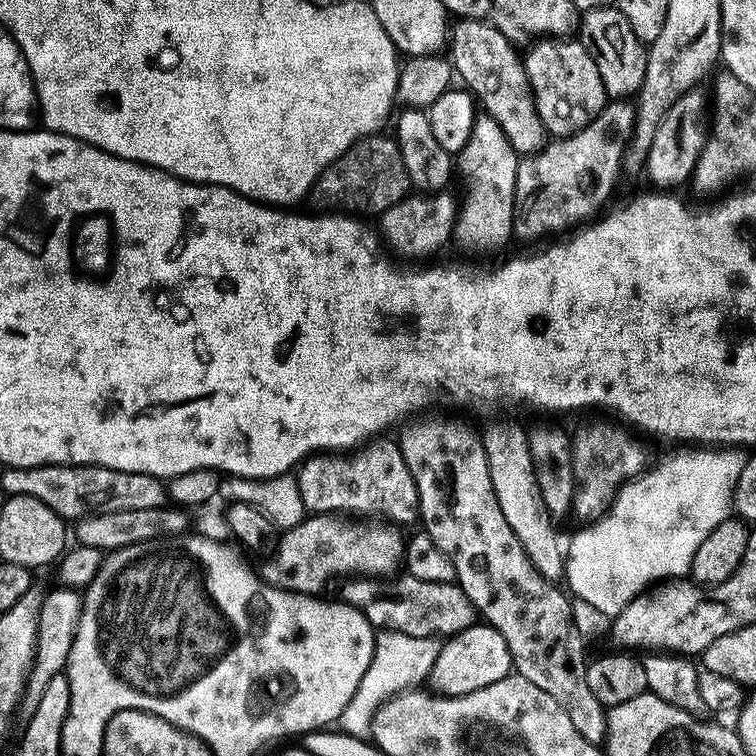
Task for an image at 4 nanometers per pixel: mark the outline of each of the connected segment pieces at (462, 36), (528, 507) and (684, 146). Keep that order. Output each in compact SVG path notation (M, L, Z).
M457 19L451 25L446 41L446 52L459 83L472 93L479 107L480 104L484 107L481 108L483 115L494 118L494 122L502 126L506 142L514 146L516 153L528 156L544 147L546 133L534 106L532 87L524 73L521 53L516 53L516 48L517 45L507 40L488 20Z
M492 424L485 432L482 432L484 449L486 450L486 462L490 466L490 482L494 486L494 498L498 498L498 506L502 509L502 515L510 530L514 530L514 538L522 542L522 550L530 558L530 562L542 574L542 578L549 582L560 582L566 576L566 548L560 545L560 538L554 532L552 524L554 518L546 510L542 502L542 490L538 490L538 478L534 470L534 458L530 454L528 445L528 432L520 430L514 424Z
M700 90L682 94L674 106L662 118L654 138L650 142L648 157L644 159L643 171L653 180L655 187L660 190L676 190L680 183L687 181L696 168L696 157L704 149L706 139L706 109L710 100Z

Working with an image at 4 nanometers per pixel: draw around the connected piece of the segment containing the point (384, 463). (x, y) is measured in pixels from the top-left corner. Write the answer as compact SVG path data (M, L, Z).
M376 438L371 442L349 451L347 454L313 454L299 465L295 473L298 494L302 494L305 513L308 514L363 514L368 518L379 518L397 526L416 524L418 520L418 486L410 474L410 466L400 453L395 439Z

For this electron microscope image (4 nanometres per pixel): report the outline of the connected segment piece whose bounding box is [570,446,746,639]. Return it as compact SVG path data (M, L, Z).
M688 446L683 450L685 452L666 457L661 464L653 463L639 476L626 481L616 491L608 511L595 517L589 528L580 528L573 534L572 548L570 544L571 595L577 601L585 600L590 607L608 616L573 615L572 625L581 637L588 639L605 635L610 628L609 618L615 618L635 596L657 582L687 577L698 546L710 538L710 530L714 530L714 526L733 515L732 494L744 469L745 453L736 446Z

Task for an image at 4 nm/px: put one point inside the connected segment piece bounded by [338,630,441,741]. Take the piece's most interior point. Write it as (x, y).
(401, 662)

